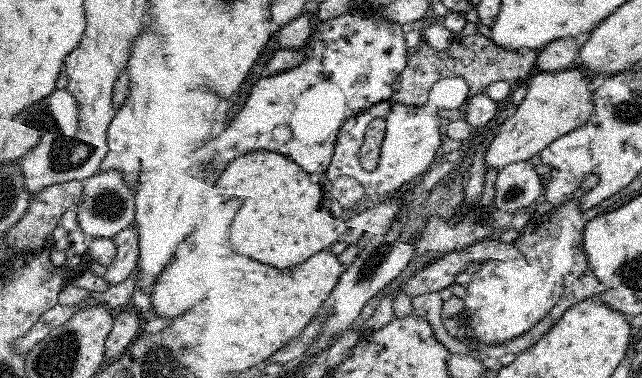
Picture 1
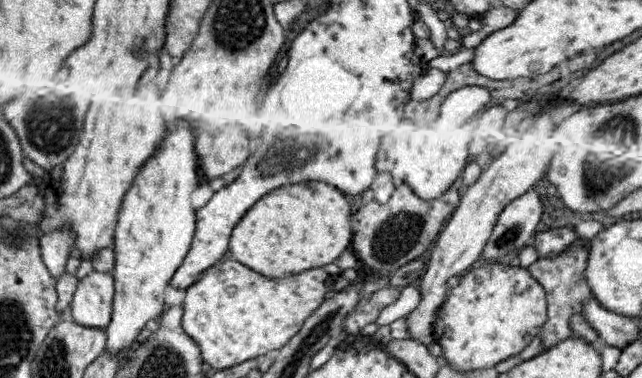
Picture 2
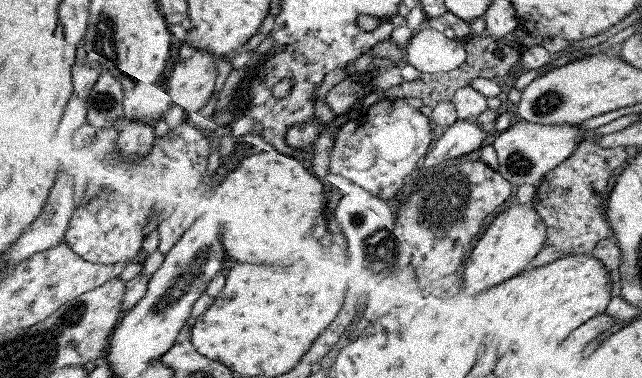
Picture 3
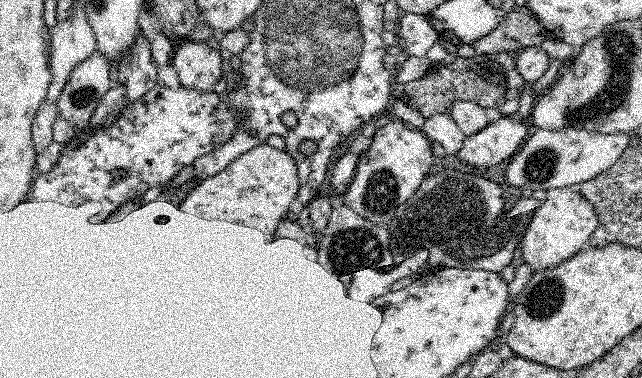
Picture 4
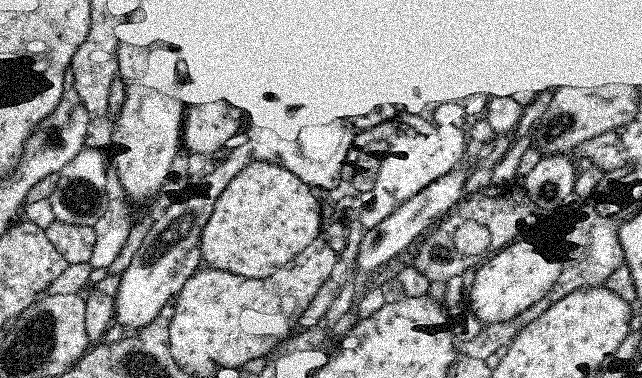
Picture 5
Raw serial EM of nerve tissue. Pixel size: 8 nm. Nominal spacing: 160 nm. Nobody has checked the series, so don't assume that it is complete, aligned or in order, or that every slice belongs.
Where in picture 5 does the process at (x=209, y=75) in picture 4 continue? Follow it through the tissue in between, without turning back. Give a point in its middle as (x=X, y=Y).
(x=209, y=128)

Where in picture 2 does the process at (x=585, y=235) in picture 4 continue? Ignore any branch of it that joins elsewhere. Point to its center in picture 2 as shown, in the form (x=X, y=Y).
(x=493, y=311)

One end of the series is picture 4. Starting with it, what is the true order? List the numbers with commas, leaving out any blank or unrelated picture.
4, 3, 5, 1, 2

